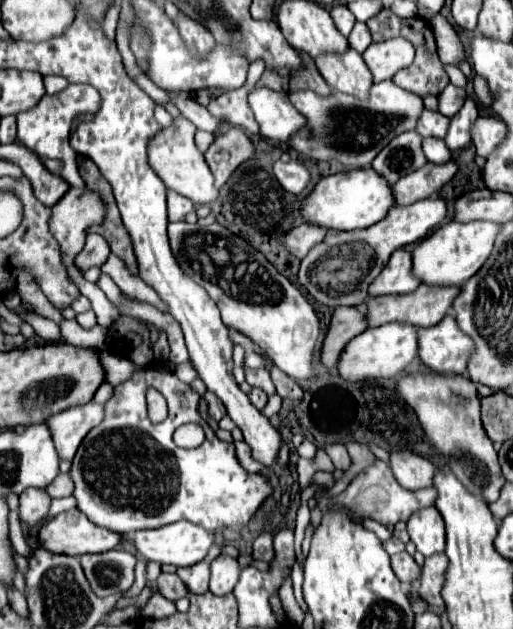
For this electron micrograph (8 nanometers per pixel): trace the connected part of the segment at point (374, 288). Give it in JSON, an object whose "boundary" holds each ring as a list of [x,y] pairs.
{"boundary":[[[401,248],[397,250],[387,268],[371,282],[369,294],[383,296],[383,294],[409,294],[419,286],[419,280],[411,274],[411,252]]]}

